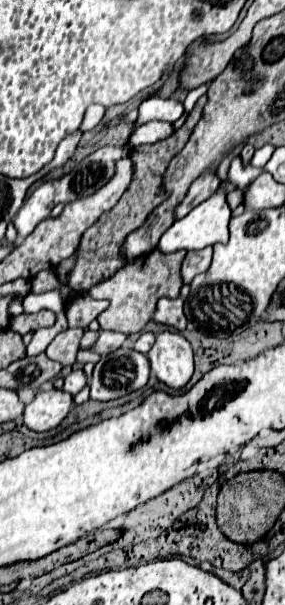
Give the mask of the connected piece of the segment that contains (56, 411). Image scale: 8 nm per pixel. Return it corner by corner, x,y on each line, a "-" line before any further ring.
39,391
37,397
25,407
25,425
37,433
51,431
67,417
71,405
73,397
69,397
65,391

